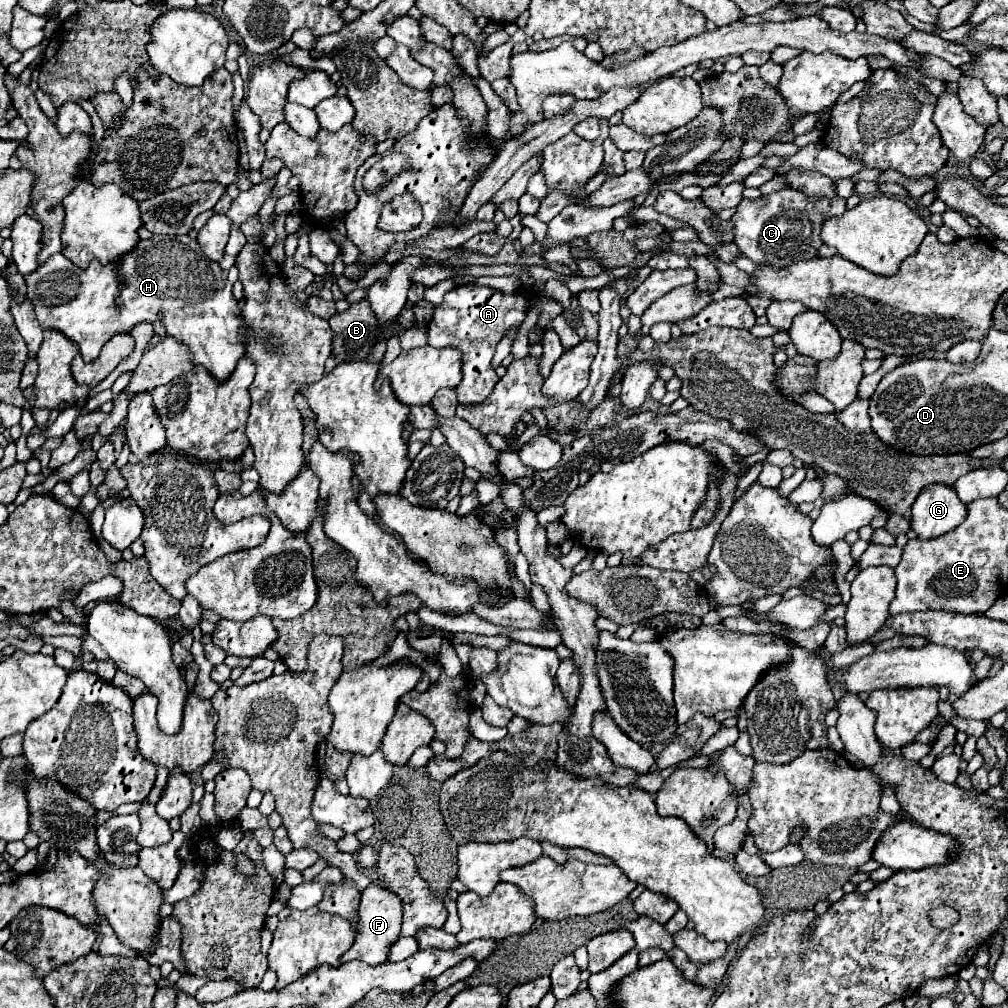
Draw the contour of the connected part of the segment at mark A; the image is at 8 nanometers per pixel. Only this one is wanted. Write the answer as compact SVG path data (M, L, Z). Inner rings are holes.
M467 284L461 288L453 288L445 294L445 300L433 308L433 316L429 322L429 338L427 344L433 348L457 348L463 358L461 366L461 384L457 386L459 404L481 404L499 382L499 376L491 368L491 358L495 354L495 346L503 336L511 330L519 330L525 320L525 306L531 308L532 292L519 290L515 294L505 294L495 288Z

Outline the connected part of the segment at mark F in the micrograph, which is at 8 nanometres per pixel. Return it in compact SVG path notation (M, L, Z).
M369 884L361 894L361 902L357 908L357 924L351 924L353 932L355 932L353 944L341 956L341 964L351 962L351 960L363 960L371 966L385 964L387 956L389 956L389 948L395 944L395 940L399 938L399 932L401 932L401 916L403 916L401 908L403 908L403 904L393 892L389 892L377 884Z

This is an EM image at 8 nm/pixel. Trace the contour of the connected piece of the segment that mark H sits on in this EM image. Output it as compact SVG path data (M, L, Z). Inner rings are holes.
M153 234L149 240L141 240L133 252L129 252L125 258L121 258L119 264L107 264L103 268L93 268L93 264L87 270L77 268L73 262L69 262L63 254L51 256L41 268L25 276L29 300L33 300L33 310L39 320L39 324L47 330L57 330L69 340L73 340L79 346L79 354L83 360L91 362L99 356L103 344L111 340L115 334L129 334L131 328L139 322L155 322L161 320L167 328L167 334L175 340L183 342L193 352L193 364L201 364L207 368L207 372L213 374L217 382L225 382L237 368L237 362L245 356L245 324L241 320L237 300L231 292L231 282L227 280L227 272L221 270L217 262L209 262L197 240L189 236L165 236L165 234ZM121 290L123 306L115 306L115 294Z

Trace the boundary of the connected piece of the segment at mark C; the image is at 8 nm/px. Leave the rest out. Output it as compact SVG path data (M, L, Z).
M793 188L767 194L759 200L741 200L737 214L731 218L735 224L735 244L741 254L755 264L769 264L773 268L787 268L797 260L811 260L823 246L823 222L845 212L843 198L811 198Z

